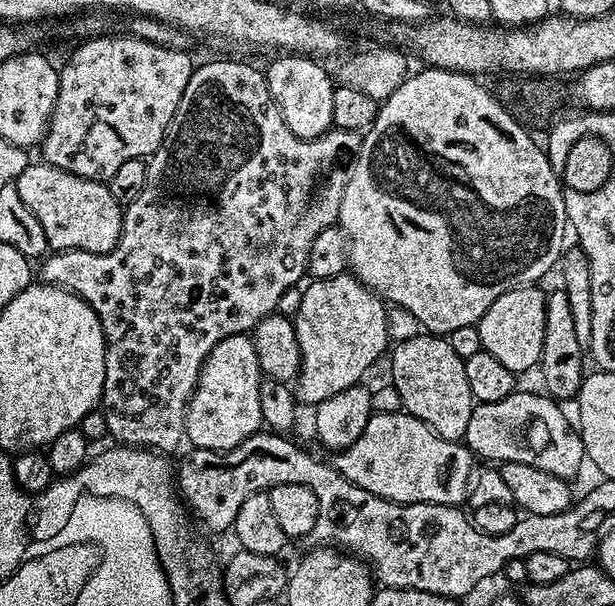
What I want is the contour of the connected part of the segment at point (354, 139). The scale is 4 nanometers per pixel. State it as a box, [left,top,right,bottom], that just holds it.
[37,60,360,454]

